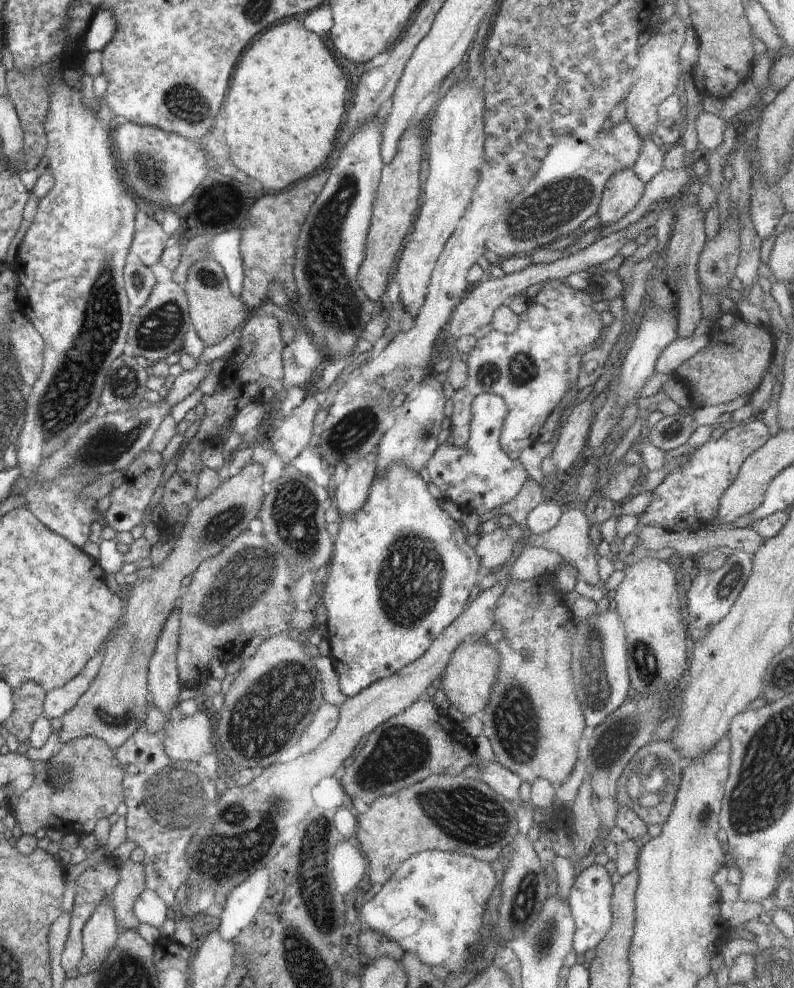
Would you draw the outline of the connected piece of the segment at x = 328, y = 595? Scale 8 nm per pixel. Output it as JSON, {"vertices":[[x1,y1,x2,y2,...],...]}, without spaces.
{"vertices":[[392,464,386,472,375,474,372,484,370,484,370,492,366,504,362,506,362,510,354,512,352,516,344,518,339,524,339,532,333,537,333,556,331,557,330,573,324,580,324,592,321,602,326,606,328,612,328,640,331,647,330,658,334,663,334,669,339,677,340,689,348,698,352,698,370,687,378,680,390,677,392,674,399,672,402,668,408,666,412,662,419,660,430,649,430,646,436,641,436,638,444,632,464,613,464,608,468,603,472,588,478,584,481,577,479,575,480,562,478,556,474,552,474,548,466,541,467,530,458,521,454,521,448,512,442,510,439,502,431,497,427,484,419,474,416,474,412,468,408,468,406,464]]}

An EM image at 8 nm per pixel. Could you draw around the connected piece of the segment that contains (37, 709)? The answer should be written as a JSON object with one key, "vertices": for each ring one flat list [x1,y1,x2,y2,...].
{"vertices":[[24,682,20,688,11,690,14,712,2,724,20,743,28,742,34,722,44,715,46,692,34,682]]}

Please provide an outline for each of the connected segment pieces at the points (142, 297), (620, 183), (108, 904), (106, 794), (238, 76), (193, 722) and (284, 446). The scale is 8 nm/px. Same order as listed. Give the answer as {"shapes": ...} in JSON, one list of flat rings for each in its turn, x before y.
{"shapes":[[[130,252,127,258,126,268,124,268,126,294,128,294,130,304,142,308,148,302,148,296,157,281,151,268,144,266,136,254]],[[632,168,614,172,602,192,597,214,598,224,614,224,624,218,642,198,645,184,634,174]],[[104,900,96,906,83,929,84,967,94,970,108,958,112,946,116,946,120,926,116,920,113,900]],[[86,736,66,742,54,751,54,756,39,768,35,774,34,783,25,792,19,793,11,803,11,812,15,817,23,835,35,836,40,828,52,826,70,834,86,836,93,833,99,820,112,816,121,802,124,802,122,778,124,770,118,760,102,740]],[[288,20,284,24,278,24,274,28,270,28,268,32,264,32,260,38,256,38,248,50,240,56,240,62,236,64,236,70,234,70,234,76,230,80,230,95,228,96,228,104,226,104,226,119,222,122,222,125,226,128,224,136,226,136,226,142,230,146,230,158,232,162,238,166,241,172,244,172,248,177,258,180,264,189,270,192,278,193,285,191,288,188,292,188,296,183,301,180,306,180,310,175,317,172,324,166,332,149,334,148,334,140,340,129,340,123,344,118,345,106,348,96,348,86,350,79,348,75,343,71,343,68,336,63,336,60,332,57,332,54,328,51,325,45,324,39,316,36,314,32,310,32,304,27,304,24,300,20]],[[176,707,172,708,172,712,170,712,170,716,167,716,167,718,168,722,166,722,166,726,163,728,164,732,166,732,163,750,172,762,192,762,192,764,198,764,202,755,207,755,214,751,216,736,212,730,214,719,211,711,198,711,194,716,186,717]],[[307,394,295,401,292,414,281,417,272,429,272,438,269,439,273,445,272,452,279,455,284,466,290,466,292,460,296,460,309,445,320,403,321,400,313,394]]]}

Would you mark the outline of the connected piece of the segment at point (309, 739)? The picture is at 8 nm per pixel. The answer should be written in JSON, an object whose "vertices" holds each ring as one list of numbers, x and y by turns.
{"vertices":[[325,702,316,710,312,724,306,728,302,742,306,744,306,752,314,752,336,728,339,722,339,708]]}

